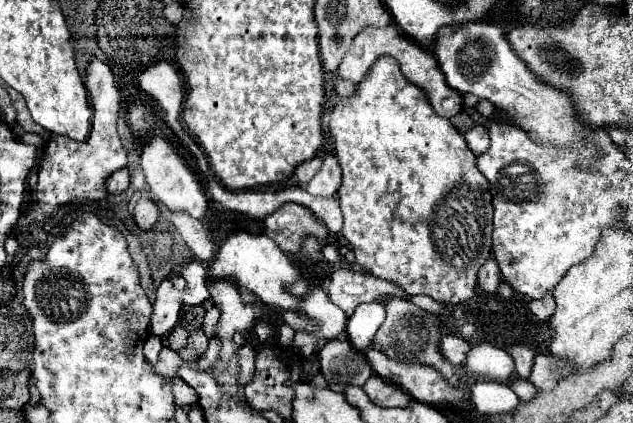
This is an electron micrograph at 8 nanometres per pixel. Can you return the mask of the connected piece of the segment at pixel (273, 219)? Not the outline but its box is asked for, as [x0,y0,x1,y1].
[264,203,328,255]

